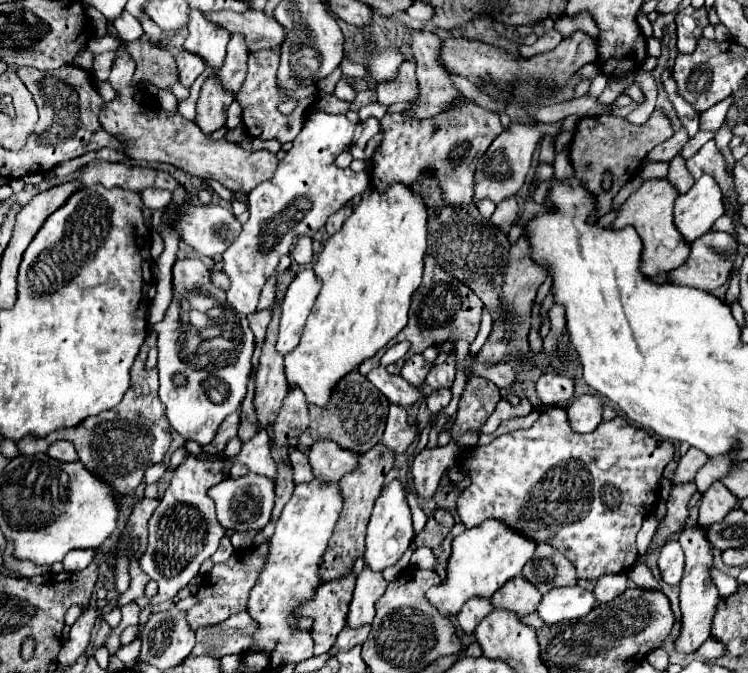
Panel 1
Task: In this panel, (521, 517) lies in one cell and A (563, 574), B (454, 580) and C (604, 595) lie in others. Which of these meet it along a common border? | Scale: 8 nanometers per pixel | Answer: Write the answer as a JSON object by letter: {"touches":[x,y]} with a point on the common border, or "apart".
{"A":{"touches":[562,555]},"B":{"touches":[508,525]},"C":{"touches":[611,572]}}

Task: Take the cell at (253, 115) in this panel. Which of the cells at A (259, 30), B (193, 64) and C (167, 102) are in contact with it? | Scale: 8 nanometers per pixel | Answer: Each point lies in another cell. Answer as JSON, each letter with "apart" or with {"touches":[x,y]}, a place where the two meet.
{"A":{"touches":[265,50]},"B":"apart","C":"apart"}

